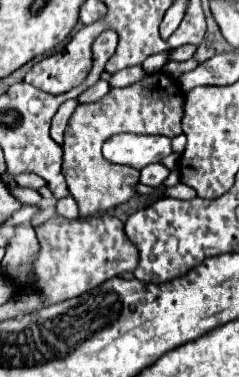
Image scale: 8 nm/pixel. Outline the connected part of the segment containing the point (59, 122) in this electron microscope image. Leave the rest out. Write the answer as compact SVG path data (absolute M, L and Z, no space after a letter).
M72 99L72 101L66 101L54 115L52 119L52 127L50 127L50 135L54 135L54 141L62 143L64 139L64 129L66 129L66 123L70 119L70 115L76 111L76 107L80 105L78 99Z

